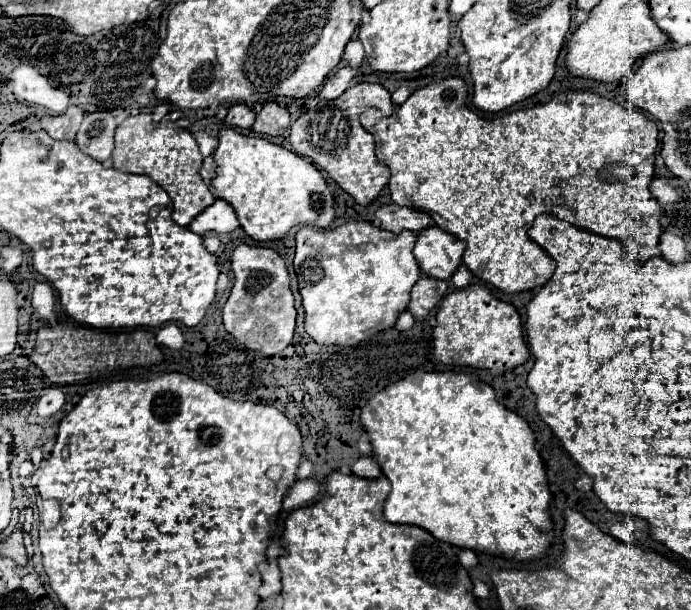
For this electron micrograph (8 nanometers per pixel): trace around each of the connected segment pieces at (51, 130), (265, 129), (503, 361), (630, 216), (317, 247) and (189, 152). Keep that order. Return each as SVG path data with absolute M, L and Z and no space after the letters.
M70 106L60 116L44 116L40 124L42 124L42 130L46 130L54 140L74 140L82 118L84 118L84 112L78 106Z
M268 102L256 116L254 132L268 136L282 136L290 128L290 114L276 102Z
M472 284L448 294L436 314L434 358L446 366L482 368L504 374L528 362L530 352L522 334L522 320L516 308L498 300L486 286Z
M446 78L446 80L434 82L434 84L428 84L420 90L416 90L402 106L398 106L394 110L394 114L390 118L382 116L374 108L368 108L366 112L360 114L360 124L376 140L378 162L382 162L390 168L392 176L390 176L388 188L392 192L394 204L410 206L416 210L428 210L428 214L436 214L434 224L438 228L442 228L442 230L450 232L452 236L456 236L458 240L466 242L464 264L470 268L470 272L474 276L496 286L504 294L514 294L514 292L524 292L524 290L534 290L534 288L544 286L554 274L554 260L548 254L544 254L544 250L538 244L530 242L526 232L530 230L534 218L538 214L546 214L546 212L560 218L560 220L570 222L576 228L582 228L582 230L588 230L588 232L594 232L594 234L600 234L606 238L620 240L624 247L627 242L634 240L638 247L637 259L640 264L652 257L661 256L658 240L662 234L662 228L660 228L662 208L656 202L656 198L650 194L650 182L654 178L654 154L656 154L656 146L658 146L658 126L654 120L646 118L642 112L636 112L632 108L624 108L624 106L620 106L608 98L602 98L598 94L584 92L584 90L572 92L572 96L566 96L566 100L550 100L546 104L538 104L538 106L528 108L528 110L516 110L516 112L504 114L500 118L488 120L488 118L480 118L478 114L474 114L472 110L466 108L466 96L468 96L468 88L466 88L462 78Z
M346 222L334 230L300 228L294 270L306 314L306 334L320 346L356 346L392 328L408 308L410 290L422 276L412 254L414 244L414 232L392 234L370 222Z
M138 114L126 118L116 128L116 148L112 154L112 166L126 174L150 176L158 186L162 186L174 202L172 220L178 226L188 226L202 210L212 206L216 200L198 174L198 170L202 168L202 160L204 158L192 134L179 128L168 116L165 116L160 124L154 124L152 114Z

